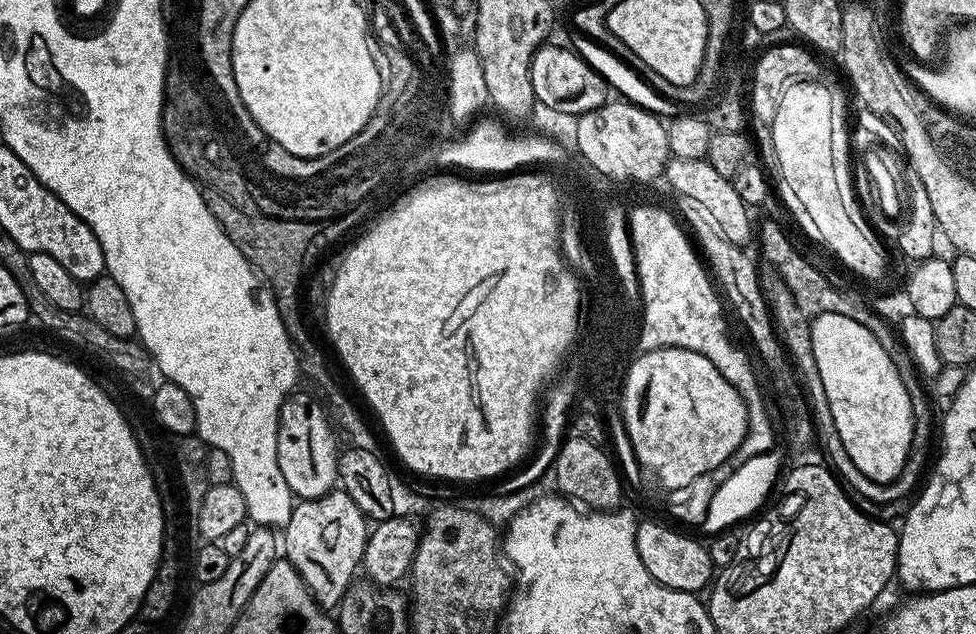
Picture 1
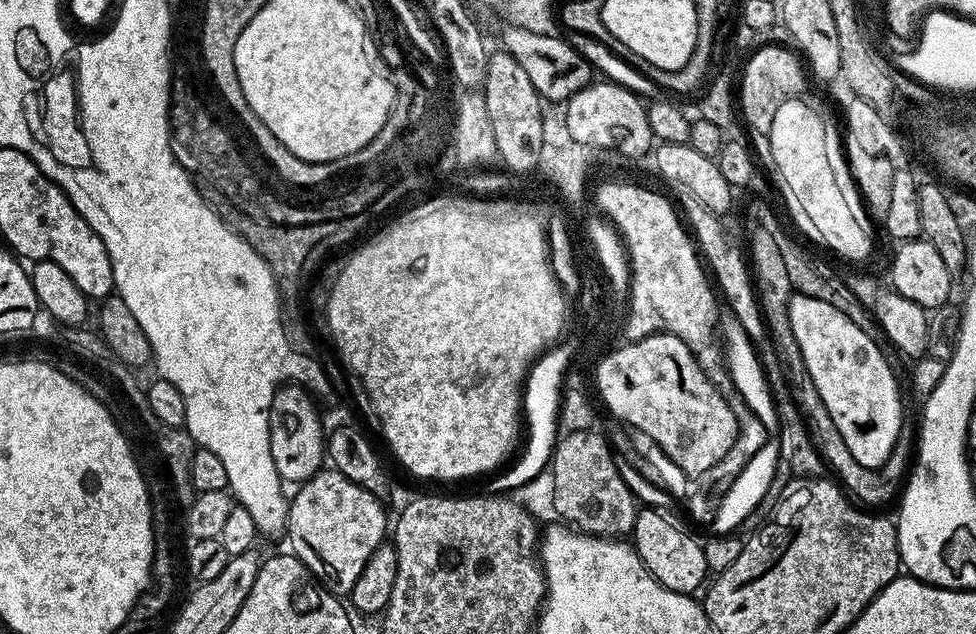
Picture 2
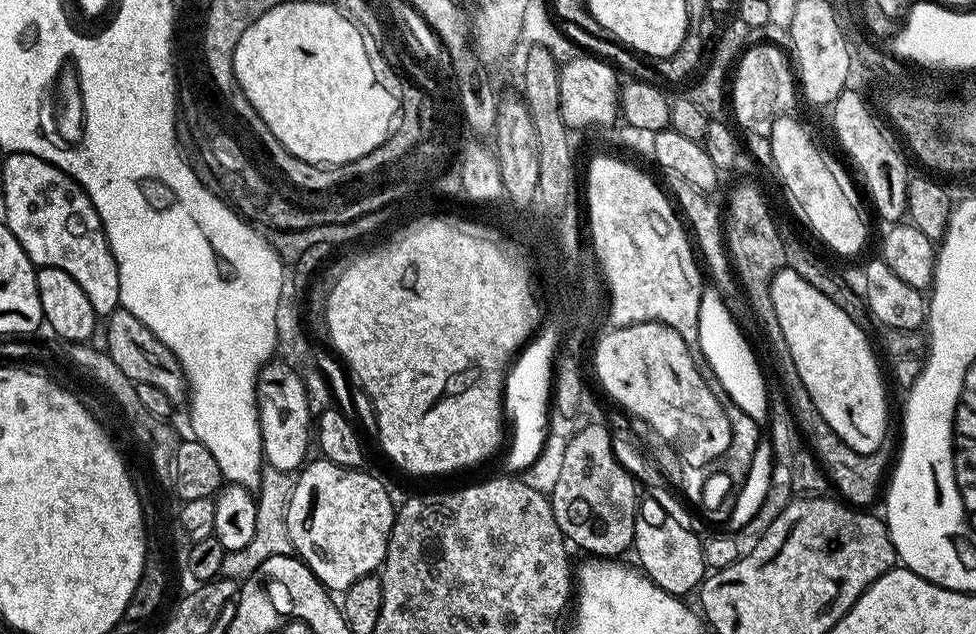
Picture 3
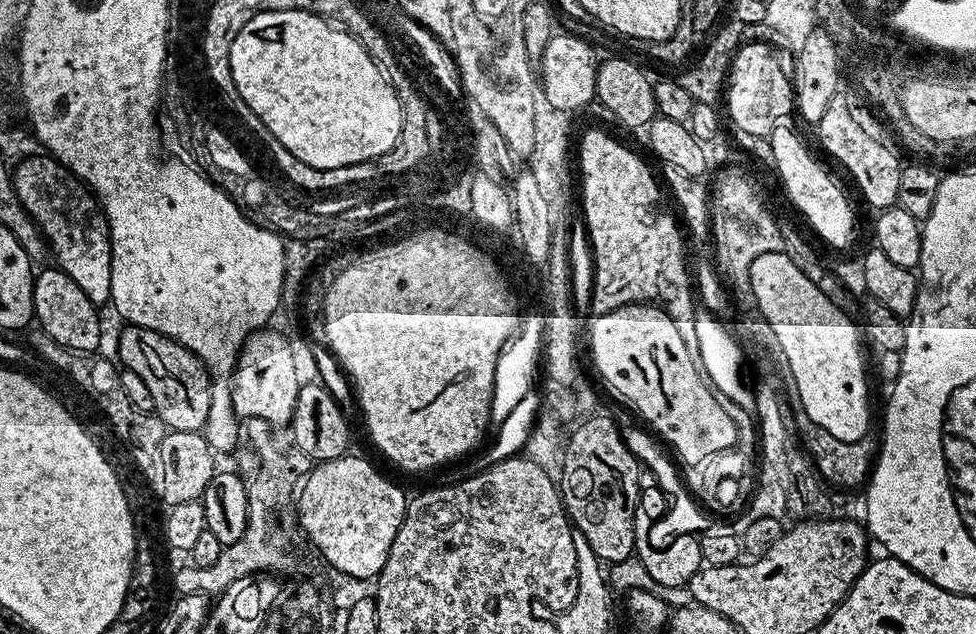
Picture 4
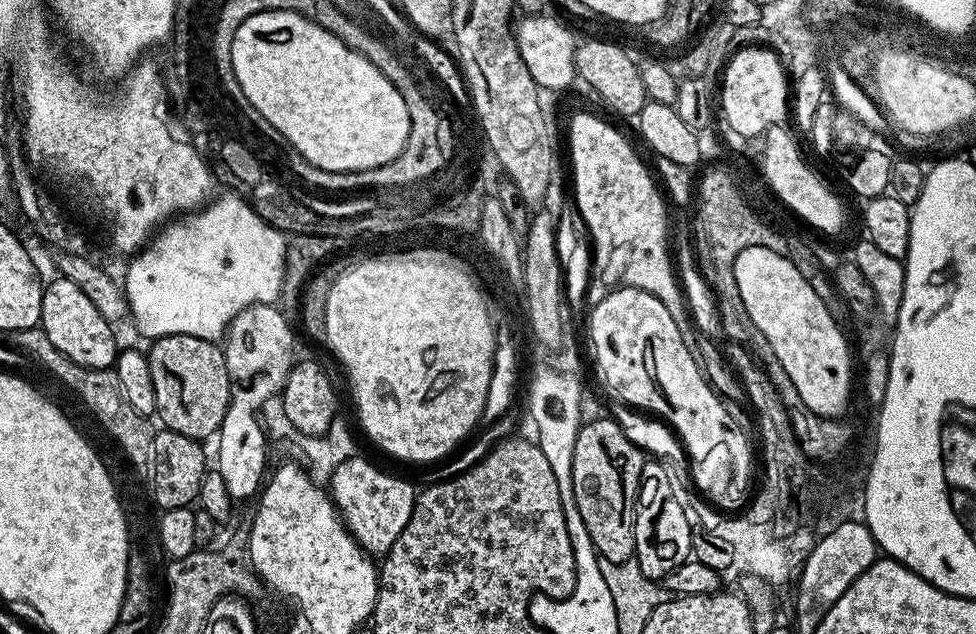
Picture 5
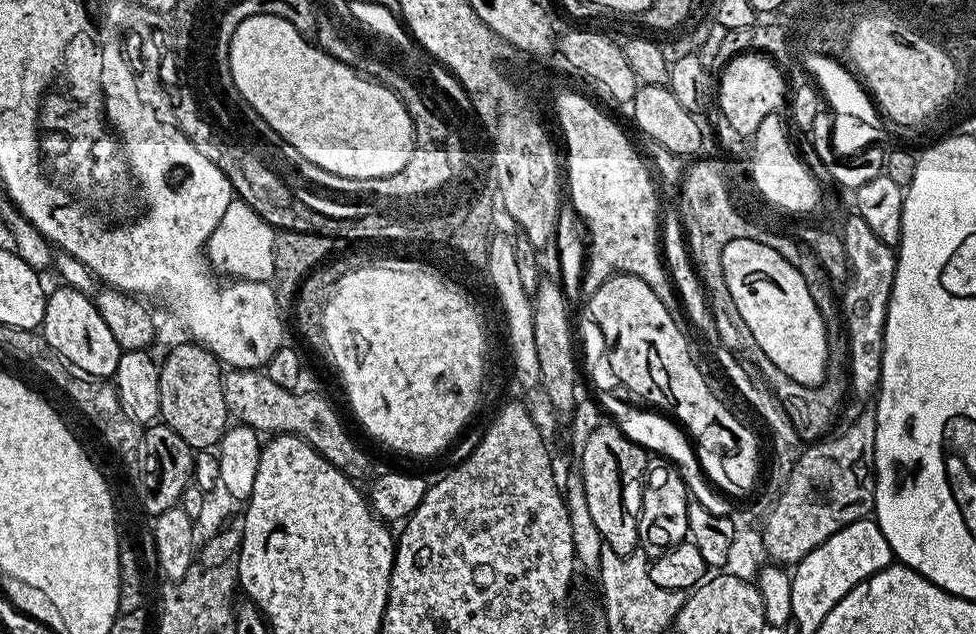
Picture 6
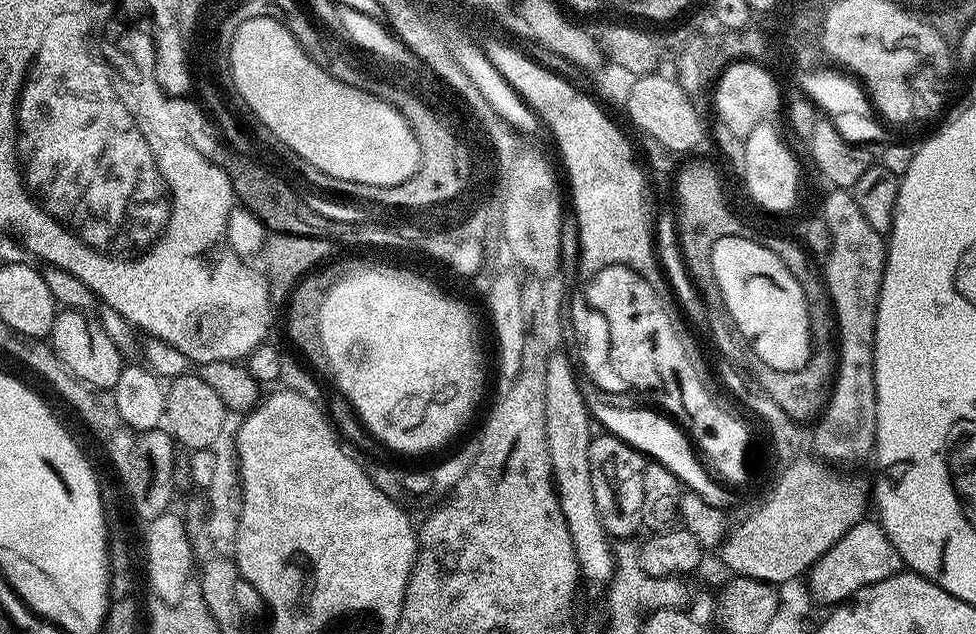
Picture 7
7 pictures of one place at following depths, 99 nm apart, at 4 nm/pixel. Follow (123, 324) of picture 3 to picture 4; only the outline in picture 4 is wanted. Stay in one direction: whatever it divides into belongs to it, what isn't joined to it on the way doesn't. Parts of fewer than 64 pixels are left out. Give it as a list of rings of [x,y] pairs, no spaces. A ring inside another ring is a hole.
[[[125,327],[120,336],[120,360],[127,371],[138,374],[154,398],[154,411],[174,432],[199,432],[210,414],[213,377],[203,362],[186,346],[149,328]]]

